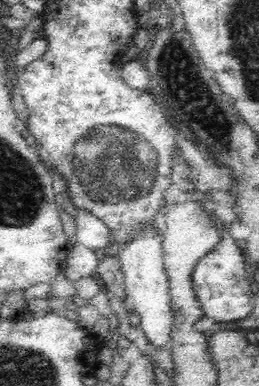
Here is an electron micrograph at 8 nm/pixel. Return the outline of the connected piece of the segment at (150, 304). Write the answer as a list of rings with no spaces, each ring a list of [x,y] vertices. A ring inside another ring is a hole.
[[[140,223],[120,243],[119,261],[125,280],[128,306],[138,311],[139,327],[149,342],[159,348],[168,346],[172,315],[169,305],[168,281],[163,265],[163,235],[155,223]]]

